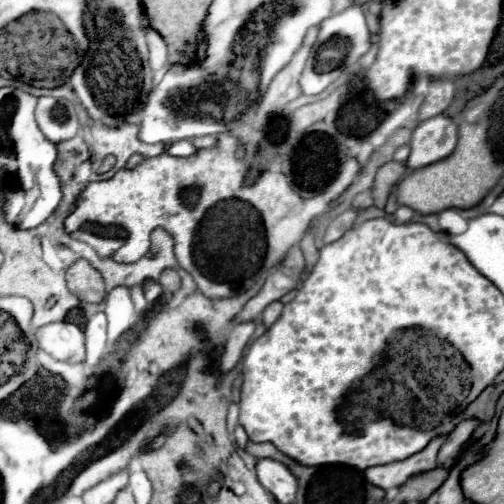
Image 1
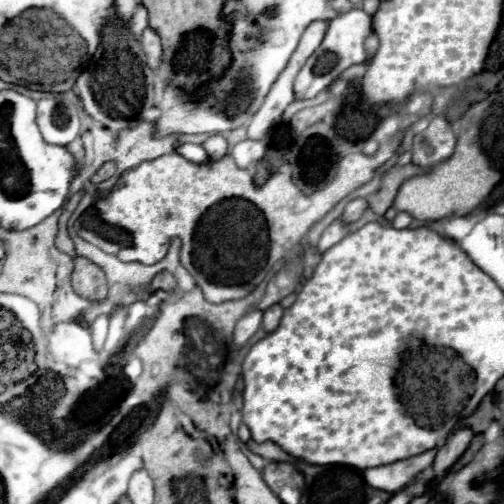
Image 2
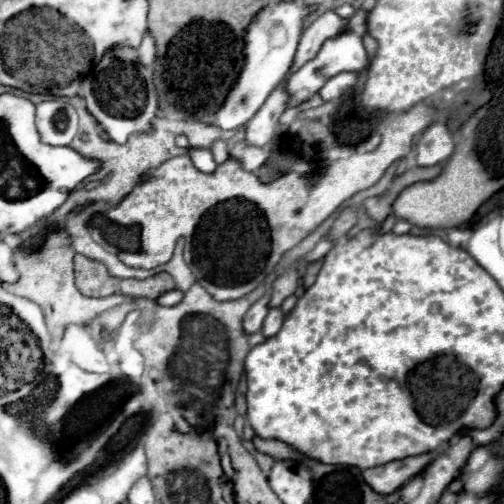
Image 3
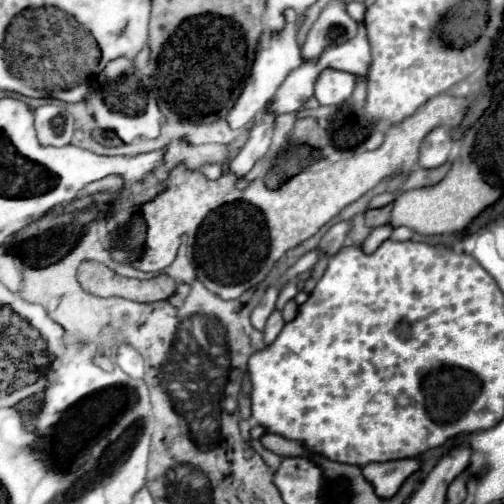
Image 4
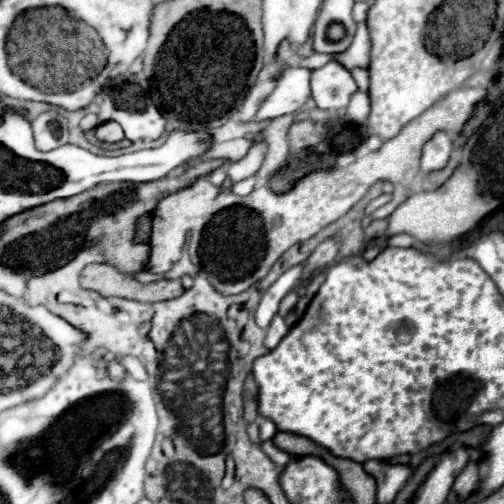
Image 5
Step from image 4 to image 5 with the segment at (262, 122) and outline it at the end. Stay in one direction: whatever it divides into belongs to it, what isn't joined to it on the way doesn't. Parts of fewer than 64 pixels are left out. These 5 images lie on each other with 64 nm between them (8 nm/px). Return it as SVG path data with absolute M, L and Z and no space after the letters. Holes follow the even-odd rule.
M256 140L244 158L228 164L228 178L232 182L238 182L238 180L244 180L244 178L256 174L264 160L266 150L268 150L268 144L264 140Z

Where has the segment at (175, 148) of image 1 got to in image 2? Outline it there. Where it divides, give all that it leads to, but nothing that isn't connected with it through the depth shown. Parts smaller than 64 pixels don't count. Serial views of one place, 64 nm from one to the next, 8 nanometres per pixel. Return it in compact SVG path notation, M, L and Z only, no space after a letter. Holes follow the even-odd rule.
M180 144L176 148L176 152L182 154L184 158L202 158L202 160L196 160L196 162L206 162L208 160L206 150L202 146L198 146L198 144Z

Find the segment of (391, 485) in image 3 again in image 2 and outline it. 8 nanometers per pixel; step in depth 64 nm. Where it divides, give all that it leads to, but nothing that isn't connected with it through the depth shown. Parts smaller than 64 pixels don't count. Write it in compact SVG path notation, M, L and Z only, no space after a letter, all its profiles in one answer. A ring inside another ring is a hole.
M432 448L428 452L422 452L420 456L412 456L408 460L398 460L386 466L376 466L364 470L364 478L372 488L386 490L386 492L398 492L406 488L416 474L420 474L424 468L430 468L434 464L438 448Z

